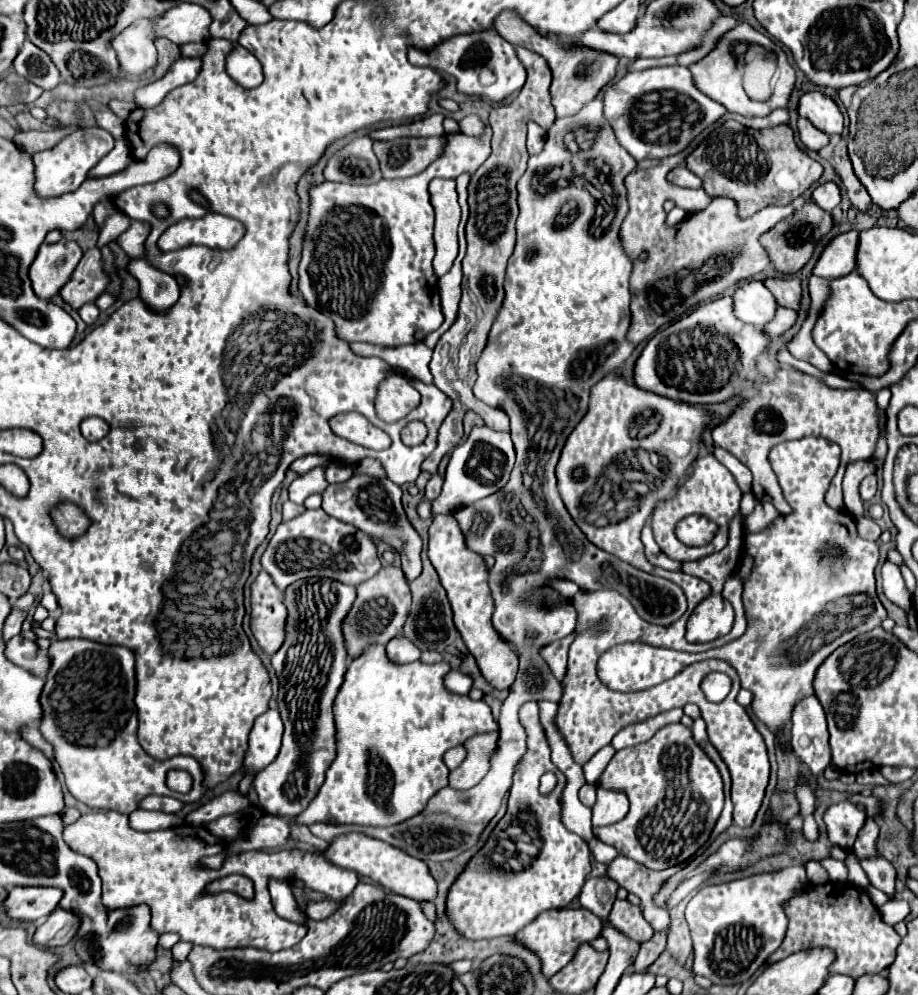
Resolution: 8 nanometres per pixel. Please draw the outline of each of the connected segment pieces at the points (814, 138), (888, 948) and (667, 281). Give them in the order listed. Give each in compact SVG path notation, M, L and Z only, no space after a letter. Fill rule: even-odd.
M806 118L798 120L798 130L800 130L800 140L804 142L806 148L810 150L820 150L828 144L830 136L826 132L820 132L818 128L814 128Z
M828 882L824 886L810 886L808 894L792 898L784 908L790 920L790 932L786 934L782 946L770 956L768 964L800 950L828 946L836 950L838 956L830 972L856 978L864 974L880 974L896 958L896 948L902 938L892 926L884 924L878 908L870 902L868 894L852 884Z
M688 148L688 150L684 150L684 152L680 152L678 156L670 156L670 158L662 158L662 160L640 160L640 162L638 162L638 166L636 166L636 168L634 168L634 170L630 172L630 176L626 178L626 190L628 190L628 202L630 202L630 212L628 212L628 216L626 216L626 220L624 220L624 224L622 224L622 232L620 232L620 238L622 238L622 246L624 246L624 250L628 252L628 256L630 256L630 258L632 258L632 262L634 262L634 270L632 270L632 276L630 276L630 294L632 294L632 302L630 302L630 310L632 310L632 324L630 324L630 330L628 330L628 338L630 338L630 340L632 340L634 344L640 344L642 340L646 340L646 338L650 338L650 336L654 336L654 334L656 334L656 332L658 332L658 330L660 330L660 328L662 328L664 324L670 324L670 322L674 322L676 318L680 318L682 314L686 314L686 312L688 312L688 310L690 310L690 308L692 308L694 304L698 304L698 302L704 302L704 300L710 300L710 298L714 298L714 296L720 296L720 294L724 294L724 292L726 292L728 288L732 288L732 286L736 286L738 282L742 282L742 280L748 280L748 278L752 278L752 276L756 276L756 274L760 274L760 272L762 272L762 270L764 270L764 268L766 268L766 266L770 264L770 258L768 258L768 252L766 252L766 250L764 250L764 248L760 246L760 242L758 242L758 238L760 238L760 236L762 236L764 232L768 232L768 230L770 230L772 226L776 226L776 224L778 224L780 220L784 220L786 216L790 216L790 214L794 212L794 208L792 208L792 204L788 204L788 206L766 206L766 208L762 208L762 210L760 210L758 214L754 214L752 218L740 218L740 216L738 216L738 208L736 208L736 204L734 204L732 200L712 200L712 204L710 204L710 206L706 208L706 192L704 192L704 190L688 190L688 188L680 188L680 186L676 186L676 184L670 184L670 182L666 180L666 174L668 174L668 172L670 172L672 168L676 168L676 166L680 166L680 164L684 164L684 160L686 160L686 156L688 156L688 154L690 154L690 148ZM666 200L674 200L674 202L676 202L676 206L680 206L680 208L686 208L686 206L702 206L702 208L706 208L706 210L702 210L702 212L698 212L698 214L690 214L690 216L686 216L686 218L684 218L682 222L678 222L676 226L664 226L664 222L666 222L666 212L664 212L664 208L662 208L662 206L664 206L664 202L666 202ZM640 252L648 252L648 260L646 260L646 262L640 262L640 260L636 260ZM720 254L732 254L732 258L730 258L730 262L732 262L732 268L730 268L730 270L728 270L726 274L722 274L722 276L720 276L720 272L724 272L724 268L728 268L728 264L706 264L706 262L708 262L710 258L718 258Z

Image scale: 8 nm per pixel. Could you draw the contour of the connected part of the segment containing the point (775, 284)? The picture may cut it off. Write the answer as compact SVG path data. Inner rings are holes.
M776 276L776 278L768 278L764 282L766 282L768 290L774 294L776 302L780 306L792 308L792 310L800 308L800 300L802 300L800 278L796 278L796 276Z

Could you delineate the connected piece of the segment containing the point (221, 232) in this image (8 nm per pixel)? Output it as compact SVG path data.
M208 212L198 220L182 220L172 224L156 242L160 252L178 250L180 246L191 244L204 245L214 250L228 250L244 236L242 226L236 230L236 222L232 218L224 218L220 214Z

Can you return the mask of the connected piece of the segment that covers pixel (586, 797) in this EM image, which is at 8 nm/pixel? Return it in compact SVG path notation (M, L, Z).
M584 784L582 788L580 788L580 800L582 800L582 804L586 804L586 806L594 806L594 802L596 802L596 786L592 786L592 784Z

